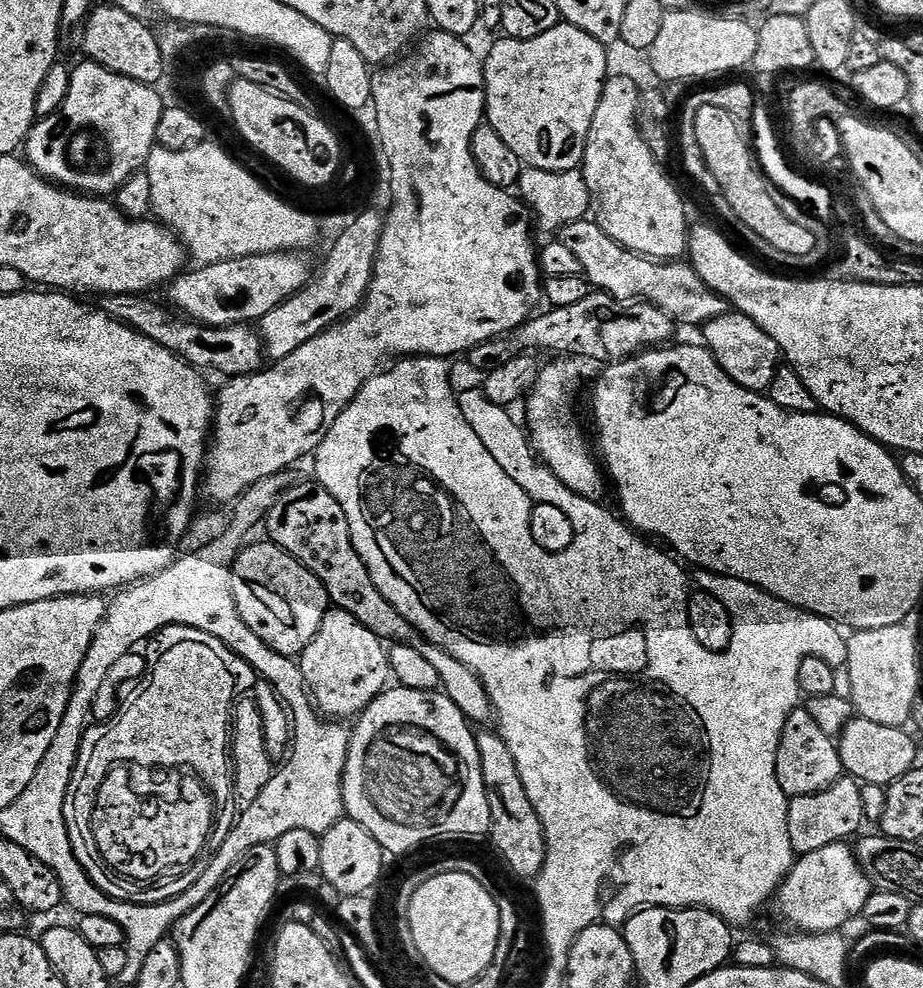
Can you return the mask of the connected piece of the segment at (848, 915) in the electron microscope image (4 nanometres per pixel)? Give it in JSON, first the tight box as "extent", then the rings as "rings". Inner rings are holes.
{"extent":[778,842,874,932],"rings":[[[841,842],[822,846],[814,854],[799,857],[788,871],[788,877],[780,885],[778,901],[780,912],[802,932],[840,932],[843,924],[859,917],[874,891],[873,881],[856,861],[855,851]]]}

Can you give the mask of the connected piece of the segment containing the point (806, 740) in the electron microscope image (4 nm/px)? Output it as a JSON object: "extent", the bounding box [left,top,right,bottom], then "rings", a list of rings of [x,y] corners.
{"extent":[776,706,845,797],"rings":[[[798,706],[786,718],[786,726],[782,730],[782,738],[778,742],[778,758],[776,759],[776,777],[778,786],[788,797],[818,794],[830,785],[838,783],[845,775],[840,761],[840,749],[837,741],[827,736],[818,727],[818,722],[810,718],[807,707]]]}

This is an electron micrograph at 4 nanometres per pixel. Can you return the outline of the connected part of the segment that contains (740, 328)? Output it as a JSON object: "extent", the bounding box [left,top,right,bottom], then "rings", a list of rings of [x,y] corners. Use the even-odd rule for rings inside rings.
{"extent":[702,310,782,393],"rings":[[[729,310],[703,325],[702,332],[703,343],[731,380],[751,392],[767,393],[774,382],[774,374],[782,367],[782,353],[778,342],[774,342],[774,338],[766,334],[762,326],[741,312]]]}

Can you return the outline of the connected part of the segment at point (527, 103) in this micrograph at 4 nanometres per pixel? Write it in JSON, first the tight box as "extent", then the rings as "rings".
{"extent":[483,22,610,171],"rings":[[[563,22],[546,30],[546,34],[538,34],[538,38],[500,38],[489,50],[488,60],[486,56],[483,61],[486,120],[494,130],[498,130],[498,134],[502,134],[502,142],[506,142],[506,146],[510,146],[527,167],[574,171],[583,165],[590,126],[604,93],[604,81],[610,75],[608,52],[609,49],[598,43],[595,36]]]}

